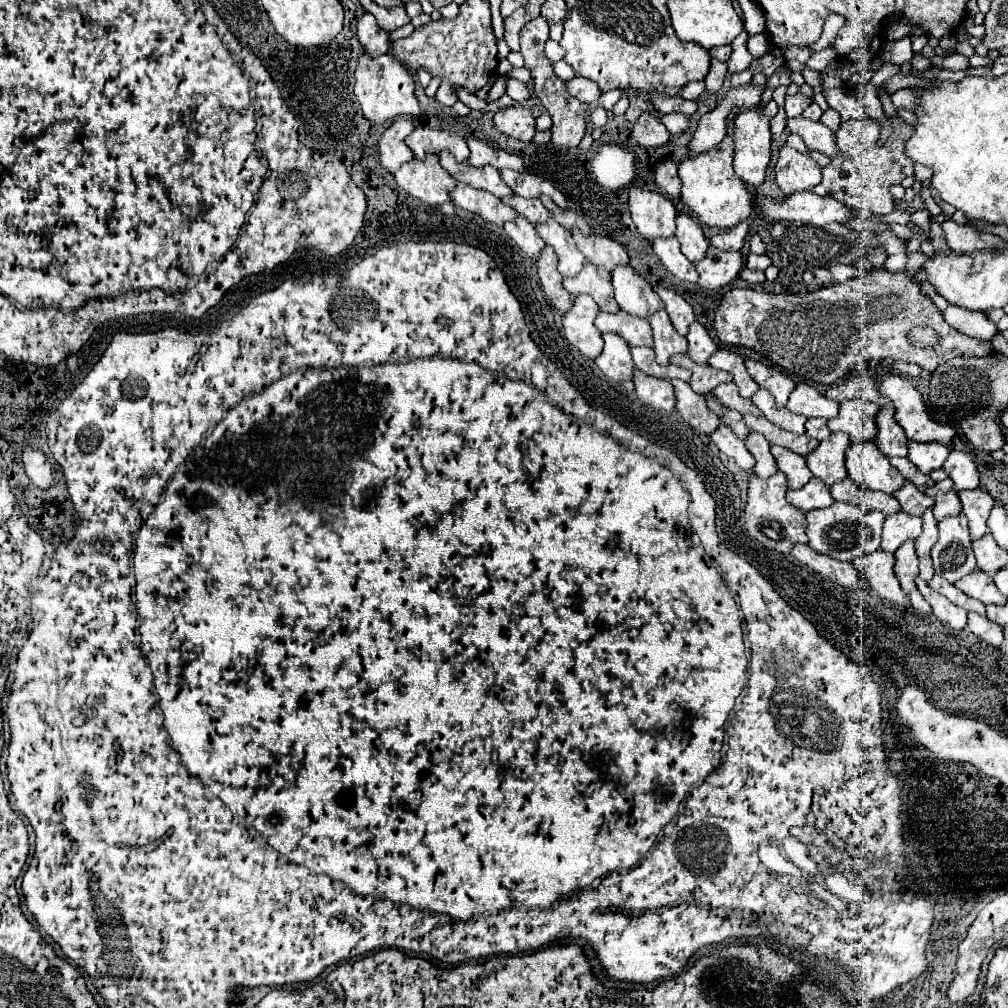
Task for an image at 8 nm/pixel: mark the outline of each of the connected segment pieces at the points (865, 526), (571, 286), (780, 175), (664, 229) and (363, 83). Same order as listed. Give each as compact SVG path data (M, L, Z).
M834 502L830 508L824 510L810 510L806 512L806 534L810 538L810 548L814 548L818 554L830 556L834 560L852 562L856 556L872 554L880 548L880 532L884 524L884 516L880 512L874 512L874 516L868 516L860 508L852 508L850 504L838 504Z
M584 264L580 276L576 278L564 278L564 288L572 294L572 296L580 296L580 294L588 294L594 298L594 302L600 306L600 310L604 312L618 312L618 304L612 296L612 284L608 276L602 276L600 272L596 272L596 268L592 268L592 264Z
M782 146L776 162L776 182L782 194L808 190L820 182L820 166L790 146Z
M630 188L630 214L644 240L670 238L674 234L674 204L658 192Z
M366 54L358 58L358 66L355 70L354 93L358 99L364 118L376 124L388 124L396 116L420 116L418 100L414 96L414 78L406 70L402 62L398 62L394 56L384 54L380 58L368 58Z

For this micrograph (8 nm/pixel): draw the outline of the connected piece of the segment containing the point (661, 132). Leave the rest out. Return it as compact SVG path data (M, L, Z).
M642 114L638 118L638 122L632 128L632 136L638 140L638 144L642 146L664 146L670 138L670 132L666 130L666 126L656 120L650 114Z

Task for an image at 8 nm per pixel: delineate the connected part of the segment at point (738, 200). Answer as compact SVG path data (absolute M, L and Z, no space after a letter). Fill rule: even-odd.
M734 122L728 128L728 132L722 142L716 146L716 148L720 148L720 152L716 148L708 150L708 152L702 152L702 154L698 154L694 158L684 160L680 164L680 168L678 168L678 176L680 176L680 182L682 182L680 200L684 202L684 206L694 212L694 216L698 218L700 224L706 224L706 226L712 226L712 228L720 228L720 230L734 228L738 222L746 220L754 212L752 194L748 192L744 180L740 180L734 174L733 137Z

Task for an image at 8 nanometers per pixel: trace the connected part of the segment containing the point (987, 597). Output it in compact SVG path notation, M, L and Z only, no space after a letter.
M976 570L972 572L972 576L966 576L964 580L958 580L954 584L958 590L962 590L964 594L980 600L982 604L996 604L996 606L1004 606L1006 604L1006 598L1000 596L998 588L994 586L994 580L992 576Z

